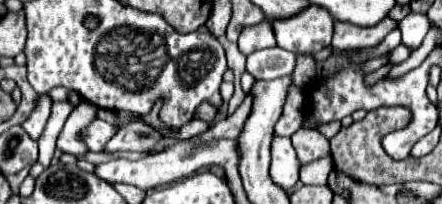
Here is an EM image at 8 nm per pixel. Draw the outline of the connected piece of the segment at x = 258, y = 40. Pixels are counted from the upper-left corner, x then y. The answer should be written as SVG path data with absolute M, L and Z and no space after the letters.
M263 21L259 25L253 25L251 29L243 29L241 37L239 37L239 51L243 55L249 55L257 49L267 49L267 47L275 47L275 35L271 29L271 23Z

